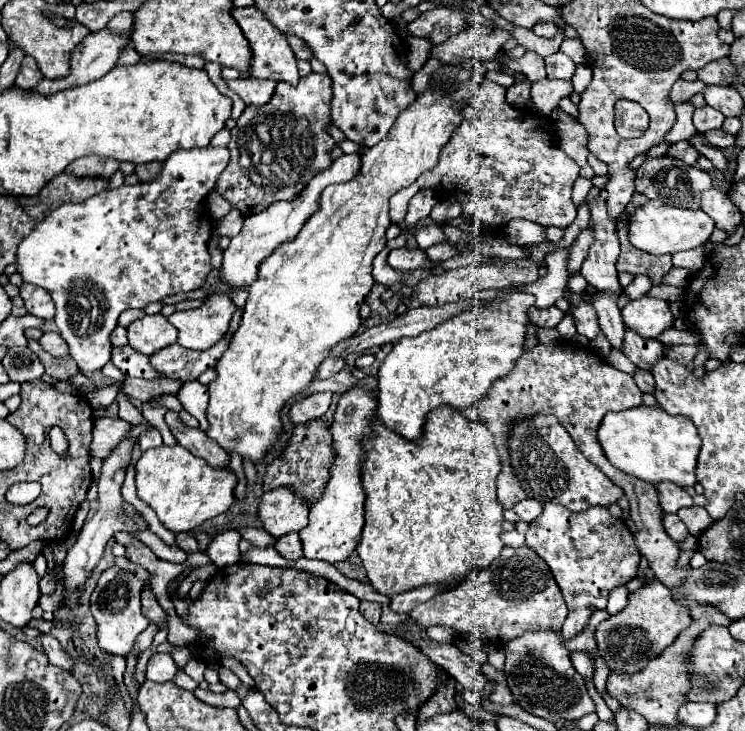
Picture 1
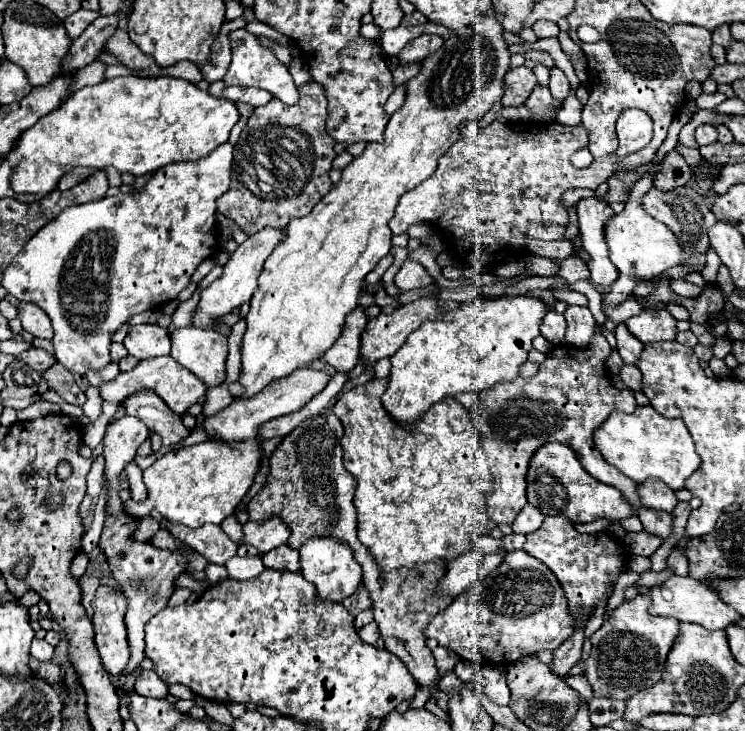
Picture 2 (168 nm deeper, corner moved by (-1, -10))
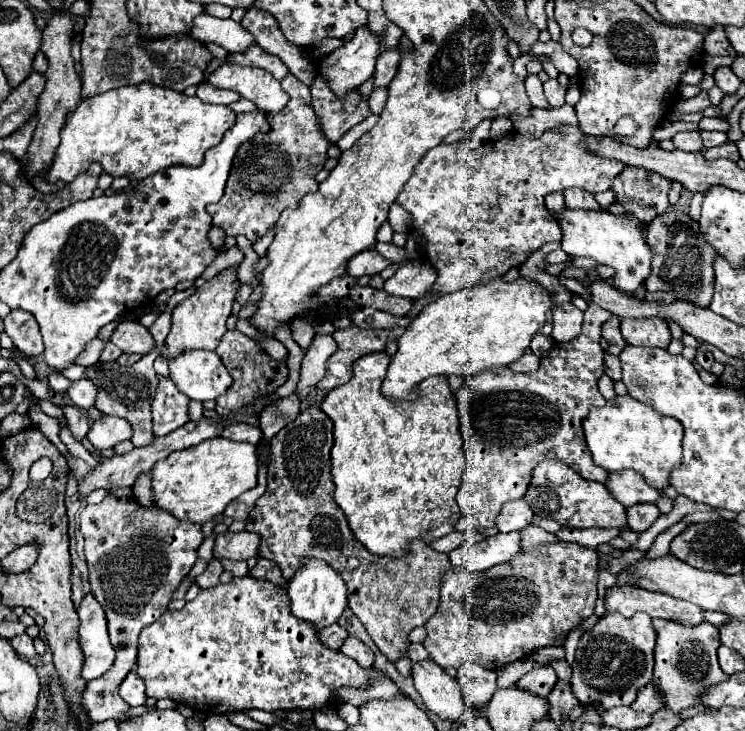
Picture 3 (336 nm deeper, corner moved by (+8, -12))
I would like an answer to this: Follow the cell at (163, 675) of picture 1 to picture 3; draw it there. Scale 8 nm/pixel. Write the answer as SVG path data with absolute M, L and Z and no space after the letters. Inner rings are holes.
M129 672L129 676L121 682L119 686L119 696L129 704L129 706L143 706L147 696L145 696L145 684L139 680L135 672Z

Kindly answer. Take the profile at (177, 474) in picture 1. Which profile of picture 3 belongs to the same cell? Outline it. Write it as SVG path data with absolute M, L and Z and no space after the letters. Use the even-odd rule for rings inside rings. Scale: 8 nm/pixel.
M209 438L199 446L171 452L151 470L155 504L171 512L177 520L207 522L223 514L225 506L245 490L257 486L259 456L257 446L249 442L233 442L227 438Z

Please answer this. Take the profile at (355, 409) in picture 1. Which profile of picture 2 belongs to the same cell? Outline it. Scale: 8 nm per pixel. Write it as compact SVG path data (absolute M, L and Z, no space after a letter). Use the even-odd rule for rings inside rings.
M312 536L300 546L300 566L302 576L316 584L318 596L330 602L342 602L346 596L354 594L362 580L362 566L358 566L354 550L346 546L346 542L328 536Z

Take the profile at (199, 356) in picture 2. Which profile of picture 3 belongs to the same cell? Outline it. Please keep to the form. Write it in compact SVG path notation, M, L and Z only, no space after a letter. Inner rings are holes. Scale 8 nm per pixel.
M189 352L189 356L181 356L181 360L173 360L173 364L169 364L169 372L171 372L171 380L175 382L175 386L191 400L197 402L207 402L207 400L217 400L221 394L225 394L233 382L233 378L229 376L227 368L223 366L221 358L215 352Z

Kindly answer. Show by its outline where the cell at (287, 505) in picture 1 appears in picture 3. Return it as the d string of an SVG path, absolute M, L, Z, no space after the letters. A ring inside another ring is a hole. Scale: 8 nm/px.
M251 532L219 534L213 548L213 558L221 560L249 560L257 554L257 538Z

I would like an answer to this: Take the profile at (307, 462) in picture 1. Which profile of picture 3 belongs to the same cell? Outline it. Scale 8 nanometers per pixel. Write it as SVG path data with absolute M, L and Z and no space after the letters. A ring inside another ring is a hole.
M317 406L303 408L301 414L291 424L287 424L281 432L277 432L271 438L267 490L251 510L245 530L255 532L261 538L259 556L273 560L281 568L285 580L291 580L297 574L305 558L325 560L335 572L339 572L347 584L347 600L349 600L347 606L361 620L361 624L365 626L367 634L373 638L377 648L391 662L395 662L399 656L407 654L409 632L415 626L425 624L435 614L439 606L439 576L451 564L445 554L435 552L423 540L413 540L409 544L409 552L403 554L401 558L375 556L367 548L363 548L363 544L355 540L345 520L345 514L333 500L333 476L331 476L331 458L329 458L331 446L333 446L333 422Z

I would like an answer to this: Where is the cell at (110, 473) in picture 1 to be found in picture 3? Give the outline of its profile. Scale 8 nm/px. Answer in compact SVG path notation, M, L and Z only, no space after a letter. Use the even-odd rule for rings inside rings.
M101 416L99 420L93 422L87 438L97 450L107 450L123 440L129 440L131 434L133 434L131 424L125 418Z

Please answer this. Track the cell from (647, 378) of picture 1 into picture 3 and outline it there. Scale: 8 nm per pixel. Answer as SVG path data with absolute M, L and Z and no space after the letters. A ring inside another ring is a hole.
M605 352L605 374L607 374L611 380L621 380L619 356L613 356L613 354Z

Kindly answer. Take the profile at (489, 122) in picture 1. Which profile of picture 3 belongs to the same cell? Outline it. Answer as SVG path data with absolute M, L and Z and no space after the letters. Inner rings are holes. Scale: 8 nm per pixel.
M559 126L561 134L553 132L553 130L547 130L541 138L537 140L529 140L525 136L521 136L519 132L509 132L505 138L493 142L493 140L487 140L483 146L479 146L477 150L471 150L467 146L463 146L463 142L455 142L455 144L439 144L435 148L431 148L425 158L415 166L413 170L413 176L405 182L401 194L397 196L397 202L411 214L411 230L421 236L425 240L425 246L429 250L429 262L431 266L437 270L437 280L435 284L431 286L431 290L427 294L451 294L451 292L457 292L457 290L463 290L471 284L479 284L479 282L485 282L489 278L495 278L495 276L503 276L505 272L513 267L520 267L533 252L537 252L543 244L547 242L561 242L561 230L559 230L559 224L555 222L555 218L549 214L549 210L545 208L545 196L549 192L563 192L567 188L583 188L583 190L589 190L593 194L597 192L605 192L611 188L611 182L613 178L617 176L617 172L621 172L621 168L625 168L625 164L617 164L613 160L601 160L589 152L585 152L585 148L581 148L581 144L577 144L577 140L581 140L583 132L579 128L573 128L573 126Z

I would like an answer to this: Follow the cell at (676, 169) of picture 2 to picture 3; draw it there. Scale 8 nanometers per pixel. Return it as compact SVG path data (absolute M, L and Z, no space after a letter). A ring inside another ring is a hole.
M623 168L613 180L615 200L637 220L649 224L669 208L669 180L645 172L645 168Z

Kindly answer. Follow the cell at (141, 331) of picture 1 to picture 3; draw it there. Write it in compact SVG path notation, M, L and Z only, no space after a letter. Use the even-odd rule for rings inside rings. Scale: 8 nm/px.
M123 320L113 336L111 336L111 342L115 346L119 346L123 352L139 352L139 354L147 354L155 348L155 342L153 342L153 336L151 332L137 320Z

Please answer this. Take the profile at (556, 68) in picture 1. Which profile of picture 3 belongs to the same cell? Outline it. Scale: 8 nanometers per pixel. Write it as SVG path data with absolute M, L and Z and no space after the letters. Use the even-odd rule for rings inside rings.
M547 80L543 84L543 88L545 88L545 98L549 100L549 104L553 108L559 108L561 104L565 104L565 92L567 92L567 88L563 88L557 80Z

